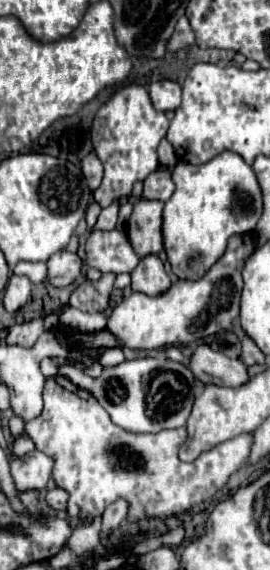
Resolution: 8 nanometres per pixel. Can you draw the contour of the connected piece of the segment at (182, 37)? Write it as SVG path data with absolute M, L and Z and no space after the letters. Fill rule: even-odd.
M183 16L183 18L179 18L179 22L175 26L175 32L171 34L171 38L167 42L167 52L177 52L177 50L181 50L181 48L185 48L193 42L195 42L195 34L193 34L187 18Z

